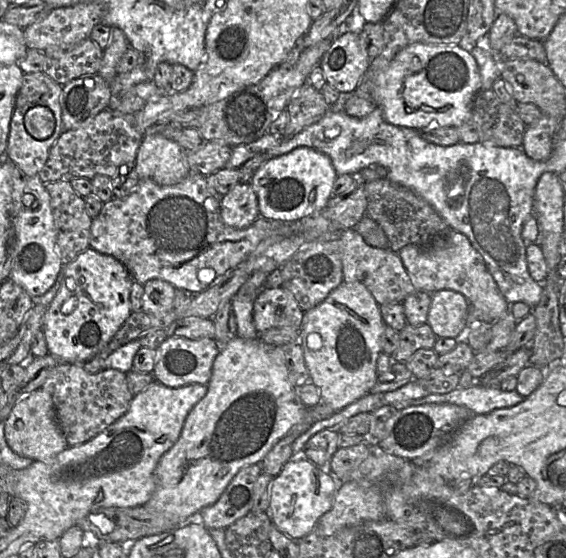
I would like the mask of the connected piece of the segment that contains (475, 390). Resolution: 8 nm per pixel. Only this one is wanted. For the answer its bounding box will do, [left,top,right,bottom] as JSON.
[411,383,525,414]

